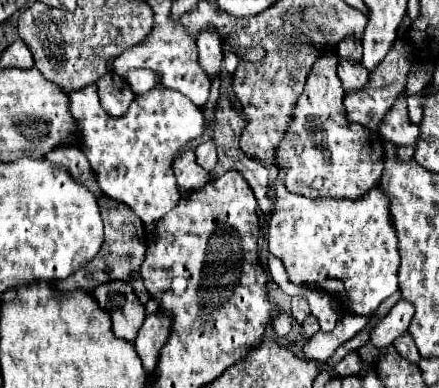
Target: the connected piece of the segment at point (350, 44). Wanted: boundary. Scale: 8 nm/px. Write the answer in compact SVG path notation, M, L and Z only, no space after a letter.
M343 39L337 45L337 55L341 59L351 59L351 61L359 63L359 57L361 57L361 41L358 39Z

